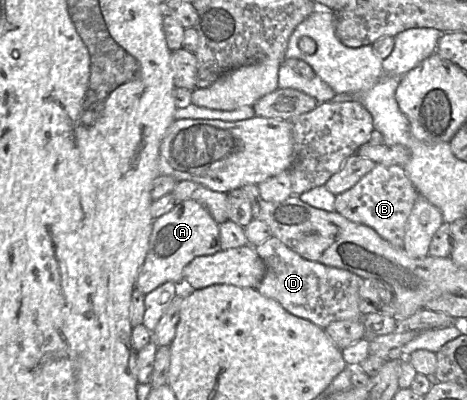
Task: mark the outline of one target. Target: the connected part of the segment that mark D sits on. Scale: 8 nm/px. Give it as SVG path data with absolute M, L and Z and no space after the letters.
M275 236L255 246L255 250L266 266L265 276L257 287L263 296L276 300L289 313L309 320L323 329L334 321L362 321L363 315L359 310L362 277L349 270L306 259Z

